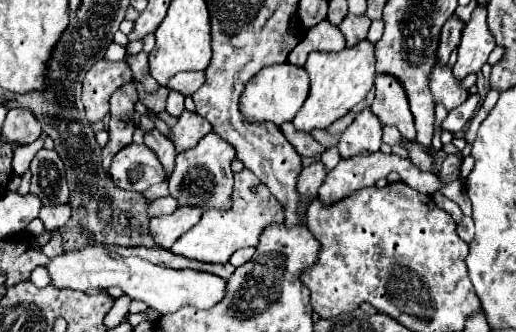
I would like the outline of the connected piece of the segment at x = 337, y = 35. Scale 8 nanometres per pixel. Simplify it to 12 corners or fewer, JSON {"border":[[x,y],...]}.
{"border":[[329,21],[311,27],[287,63],[303,67],[311,51],[341,51],[345,39]]}

